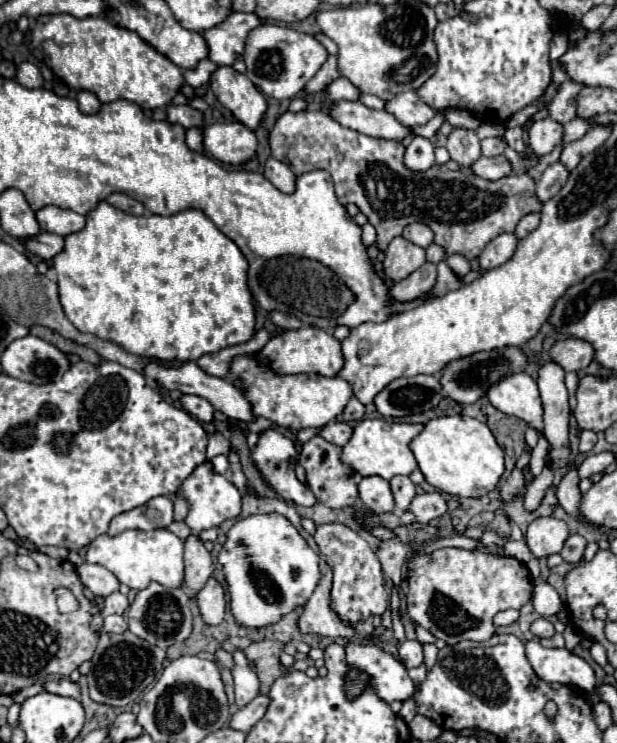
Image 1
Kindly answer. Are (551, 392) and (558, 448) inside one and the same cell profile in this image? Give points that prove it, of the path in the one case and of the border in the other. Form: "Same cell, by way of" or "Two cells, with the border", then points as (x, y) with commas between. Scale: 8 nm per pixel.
Same cell, by way of (554, 420)

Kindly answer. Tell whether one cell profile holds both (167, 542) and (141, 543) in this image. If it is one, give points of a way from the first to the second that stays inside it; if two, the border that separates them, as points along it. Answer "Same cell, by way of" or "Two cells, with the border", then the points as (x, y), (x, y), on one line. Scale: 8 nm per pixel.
Same cell, by way of (153, 545)

